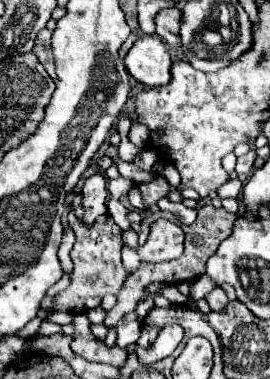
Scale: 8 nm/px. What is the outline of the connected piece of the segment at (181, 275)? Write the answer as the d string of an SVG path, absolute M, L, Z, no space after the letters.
M213 205L199 207L197 221L193 225L185 225L183 227L183 231L185 231L185 251L183 251L181 259L175 259L175 261L169 261L169 263L145 263L145 261L141 261L139 269L129 275L129 279L125 281L125 287L117 293L117 305L107 311L107 317L105 317L103 325L105 327L115 327L121 317L125 317L127 313L131 313L137 307L139 297L141 297L143 289L149 283L159 281L159 283L167 283L167 285L177 285L177 283L183 283L183 281L195 281L195 279L199 279L205 273L207 259L217 251L217 247L221 245L221 241L227 239L233 233L235 219L237 219L237 215L225 211L223 207L219 207L219 209L213 207Z

